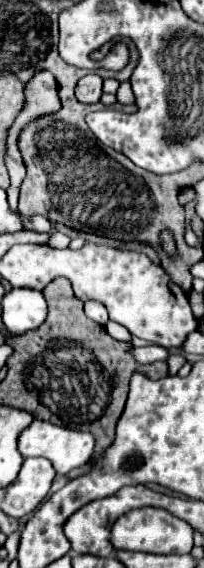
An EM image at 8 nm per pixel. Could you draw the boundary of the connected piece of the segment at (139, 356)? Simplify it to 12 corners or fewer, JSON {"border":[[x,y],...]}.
{"border":[[155,344],[133,348],[137,364],[167,360],[167,350]]}

